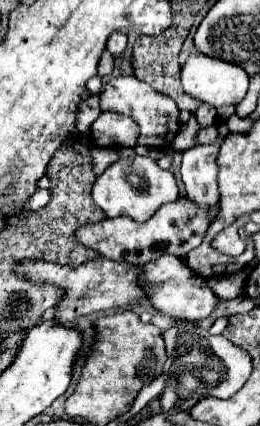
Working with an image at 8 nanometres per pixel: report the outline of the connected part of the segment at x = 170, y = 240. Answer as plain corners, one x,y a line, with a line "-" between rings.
180,197
174,203
162,205
146,223
138,223
130,217
116,217
116,219
102,219
94,225
84,225
76,237
82,245
96,249
100,255
114,259
114,261
128,261
128,263
148,263
162,253
170,253
176,257
186,255
194,247
198,247
212,223
216,207
200,207
188,197

